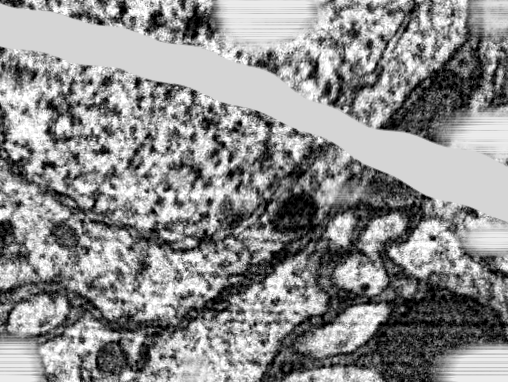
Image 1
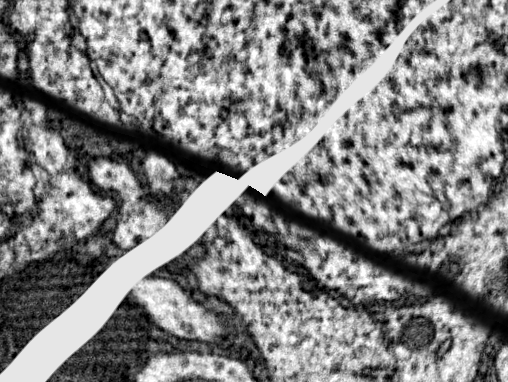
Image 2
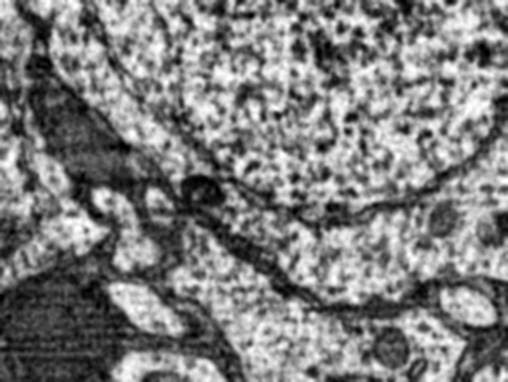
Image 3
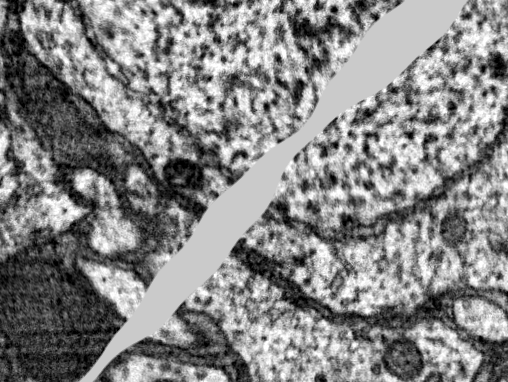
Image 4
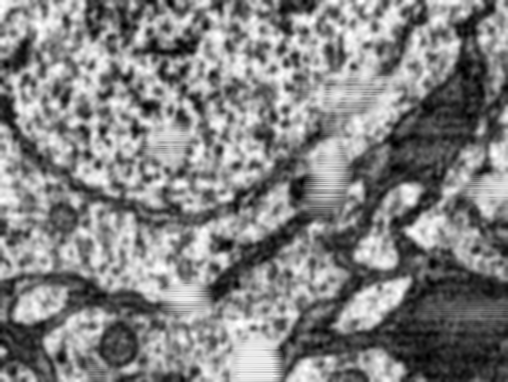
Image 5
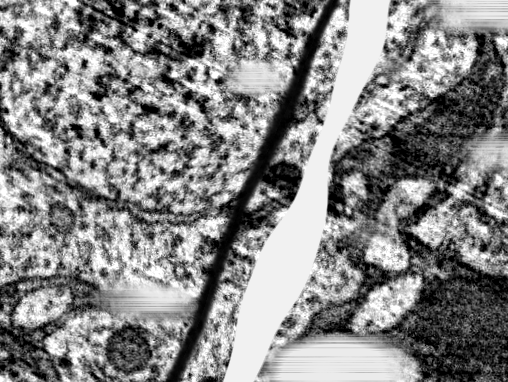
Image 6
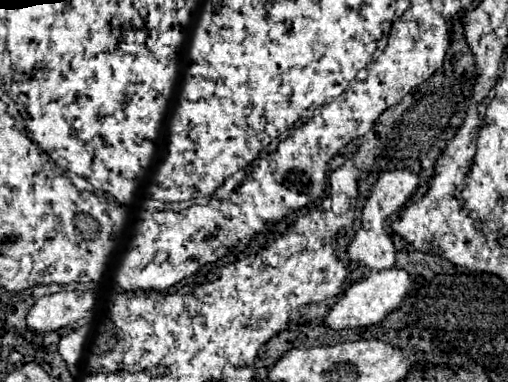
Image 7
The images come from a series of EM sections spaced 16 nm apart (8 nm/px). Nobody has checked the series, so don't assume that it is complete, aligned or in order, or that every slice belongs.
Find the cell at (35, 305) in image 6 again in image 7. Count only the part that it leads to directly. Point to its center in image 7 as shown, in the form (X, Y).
(54, 312)

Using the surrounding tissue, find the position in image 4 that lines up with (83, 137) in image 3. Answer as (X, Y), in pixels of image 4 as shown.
(70, 125)

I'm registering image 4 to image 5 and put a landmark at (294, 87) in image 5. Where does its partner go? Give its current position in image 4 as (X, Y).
(202, 77)

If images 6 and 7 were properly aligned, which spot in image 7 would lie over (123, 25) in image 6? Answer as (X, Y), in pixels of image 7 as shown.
(148, 33)

